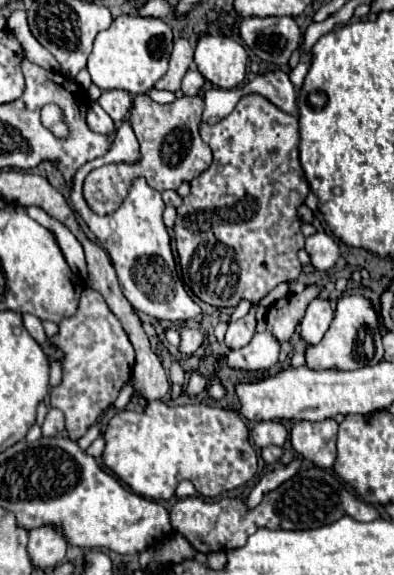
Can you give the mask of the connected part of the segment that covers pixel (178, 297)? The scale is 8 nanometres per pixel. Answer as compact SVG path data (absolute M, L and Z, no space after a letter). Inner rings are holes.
M123 121L123 125L117 129L111 151L105 157L85 163L77 171L73 191L71 191L71 201L79 217L87 223L87 227L97 237L101 247L109 253L115 265L119 283L121 283L121 291L127 297L127 301L133 305L133 309L147 313L159 321L191 321L201 313L201 307L187 295L175 271L175 261L173 261L173 253L169 245L169 233L161 219L163 209L165 209L161 193L151 189L143 177L137 177L133 179L125 201L113 215L93 213L91 207L87 207L87 201L83 197L83 183L85 183L87 173L109 163L139 163L139 159L141 159L141 151L139 151L137 137L133 135L131 125Z

